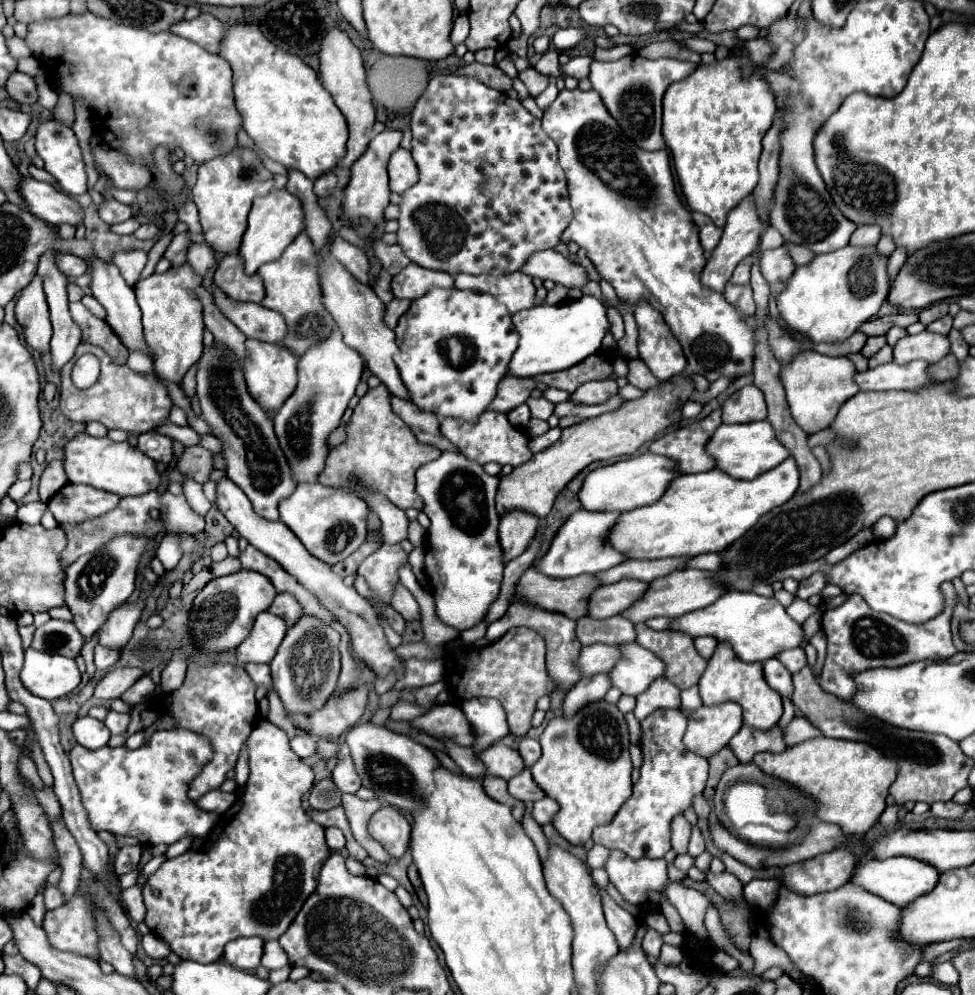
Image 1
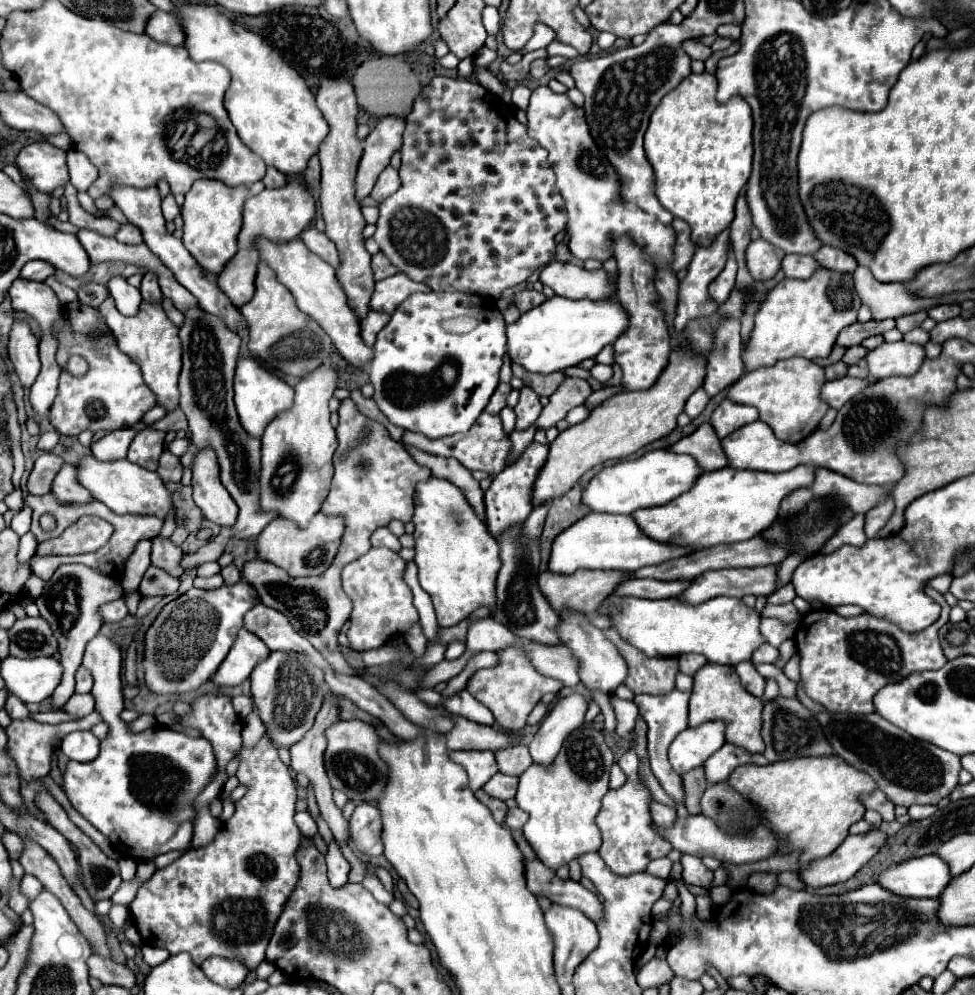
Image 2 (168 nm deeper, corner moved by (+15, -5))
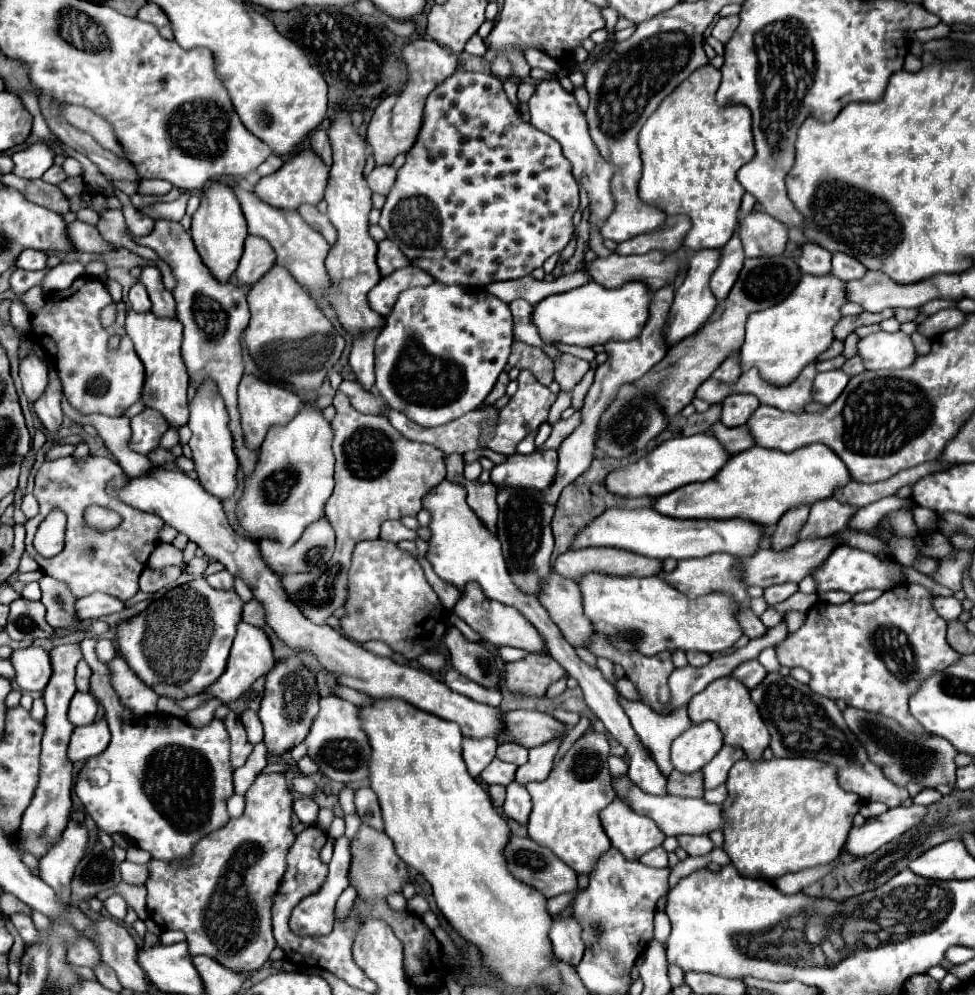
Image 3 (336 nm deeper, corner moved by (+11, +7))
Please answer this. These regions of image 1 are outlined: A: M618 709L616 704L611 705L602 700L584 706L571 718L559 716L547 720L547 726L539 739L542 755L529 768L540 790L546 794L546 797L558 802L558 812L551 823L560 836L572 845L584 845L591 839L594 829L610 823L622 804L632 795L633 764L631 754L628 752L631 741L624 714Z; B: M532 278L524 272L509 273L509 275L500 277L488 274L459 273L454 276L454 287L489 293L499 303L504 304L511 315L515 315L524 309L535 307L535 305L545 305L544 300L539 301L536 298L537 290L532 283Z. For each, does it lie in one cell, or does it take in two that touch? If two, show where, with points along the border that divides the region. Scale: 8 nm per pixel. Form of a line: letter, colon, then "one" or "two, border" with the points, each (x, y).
A: one
B: one

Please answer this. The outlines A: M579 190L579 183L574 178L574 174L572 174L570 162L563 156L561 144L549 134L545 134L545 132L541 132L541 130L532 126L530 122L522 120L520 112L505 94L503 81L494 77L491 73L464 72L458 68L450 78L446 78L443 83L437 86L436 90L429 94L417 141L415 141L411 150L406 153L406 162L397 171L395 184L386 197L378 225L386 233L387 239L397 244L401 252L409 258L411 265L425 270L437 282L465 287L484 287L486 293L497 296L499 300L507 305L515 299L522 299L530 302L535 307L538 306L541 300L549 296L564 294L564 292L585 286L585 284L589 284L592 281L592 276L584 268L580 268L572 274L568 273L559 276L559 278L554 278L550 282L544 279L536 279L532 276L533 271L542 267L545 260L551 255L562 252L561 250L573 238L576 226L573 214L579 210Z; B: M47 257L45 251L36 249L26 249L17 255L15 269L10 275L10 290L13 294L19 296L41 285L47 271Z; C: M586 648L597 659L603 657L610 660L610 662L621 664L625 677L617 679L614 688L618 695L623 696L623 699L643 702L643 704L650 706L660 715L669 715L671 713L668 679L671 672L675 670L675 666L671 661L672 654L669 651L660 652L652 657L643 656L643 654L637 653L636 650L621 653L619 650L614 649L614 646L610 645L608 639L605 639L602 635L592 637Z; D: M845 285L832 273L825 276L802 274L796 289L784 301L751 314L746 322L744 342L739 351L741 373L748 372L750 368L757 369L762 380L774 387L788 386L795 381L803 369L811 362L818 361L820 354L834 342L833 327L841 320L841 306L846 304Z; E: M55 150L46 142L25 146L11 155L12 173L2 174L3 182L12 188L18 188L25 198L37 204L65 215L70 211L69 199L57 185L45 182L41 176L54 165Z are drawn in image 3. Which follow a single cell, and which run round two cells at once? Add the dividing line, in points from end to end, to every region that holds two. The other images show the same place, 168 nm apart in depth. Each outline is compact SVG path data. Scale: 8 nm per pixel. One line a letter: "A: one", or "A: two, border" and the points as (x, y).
A: two, border (531, 275), (492, 281), (484, 287)
B: two, border (15, 268), (31, 270), (46, 270)
C: two, border (625, 677), (635, 687), (640, 700)
D: one
E: two, border (11, 173), (27, 179), (40, 179)

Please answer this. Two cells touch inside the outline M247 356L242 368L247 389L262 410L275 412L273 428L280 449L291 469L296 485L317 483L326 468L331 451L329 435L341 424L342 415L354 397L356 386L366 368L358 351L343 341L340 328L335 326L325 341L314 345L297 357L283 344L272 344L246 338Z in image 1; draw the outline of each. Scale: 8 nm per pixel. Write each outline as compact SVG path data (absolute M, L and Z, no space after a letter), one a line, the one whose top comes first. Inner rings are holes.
M337 326L325 341L310 347L298 358L296 390L293 390L292 395L280 406L280 410L275 412L272 419L280 449L297 486L303 483L317 483L319 476L324 472L331 451L329 435L343 424L342 415L348 408L348 401L354 397L365 368L364 359L358 351L344 343L343 335Z
M246 338L245 349L247 356L242 368L245 373L247 389L262 410L277 412L284 405L286 399L296 390L298 381L298 358L293 351L289 351L283 344L272 344L256 339Z

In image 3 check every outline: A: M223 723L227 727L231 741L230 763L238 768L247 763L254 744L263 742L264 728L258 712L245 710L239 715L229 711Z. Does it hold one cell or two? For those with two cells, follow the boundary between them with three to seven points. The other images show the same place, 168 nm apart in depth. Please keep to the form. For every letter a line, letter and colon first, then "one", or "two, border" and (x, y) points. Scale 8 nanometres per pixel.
A: two, border (240, 716), (239, 718), (246, 736), (253, 745)

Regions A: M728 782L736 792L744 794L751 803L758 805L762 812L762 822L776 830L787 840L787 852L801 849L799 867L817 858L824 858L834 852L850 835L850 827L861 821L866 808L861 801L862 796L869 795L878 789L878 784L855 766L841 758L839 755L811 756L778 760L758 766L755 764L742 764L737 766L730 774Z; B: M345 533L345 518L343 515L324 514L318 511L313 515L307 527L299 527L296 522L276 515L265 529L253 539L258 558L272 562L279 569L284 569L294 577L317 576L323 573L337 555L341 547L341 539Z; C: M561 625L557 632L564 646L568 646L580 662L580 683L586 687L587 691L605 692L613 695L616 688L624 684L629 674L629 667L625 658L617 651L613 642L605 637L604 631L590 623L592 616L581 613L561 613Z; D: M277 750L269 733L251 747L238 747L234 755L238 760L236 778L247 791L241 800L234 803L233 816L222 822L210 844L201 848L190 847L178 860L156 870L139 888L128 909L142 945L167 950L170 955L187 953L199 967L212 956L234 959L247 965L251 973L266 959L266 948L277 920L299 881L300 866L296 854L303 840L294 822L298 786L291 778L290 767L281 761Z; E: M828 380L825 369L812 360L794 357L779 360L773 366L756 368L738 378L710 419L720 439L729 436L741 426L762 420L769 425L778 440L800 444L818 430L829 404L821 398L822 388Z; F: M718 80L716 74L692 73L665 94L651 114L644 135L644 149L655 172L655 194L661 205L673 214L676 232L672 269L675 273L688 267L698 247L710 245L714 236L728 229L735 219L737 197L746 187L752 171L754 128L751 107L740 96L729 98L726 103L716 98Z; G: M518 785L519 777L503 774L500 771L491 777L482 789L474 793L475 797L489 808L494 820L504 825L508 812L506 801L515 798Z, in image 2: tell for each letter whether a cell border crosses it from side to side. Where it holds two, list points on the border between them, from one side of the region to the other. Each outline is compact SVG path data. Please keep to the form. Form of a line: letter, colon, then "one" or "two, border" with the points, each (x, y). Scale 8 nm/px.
A: one
B: one
C: one
D: one
E: two, border (726, 397), (740, 403), (752, 405), (758, 411), (758, 418)
F: two, border (674, 218), (682, 219), (690, 227), (690, 238), (698, 246)
G: two, border (481, 789), (492, 797), (505, 801)

